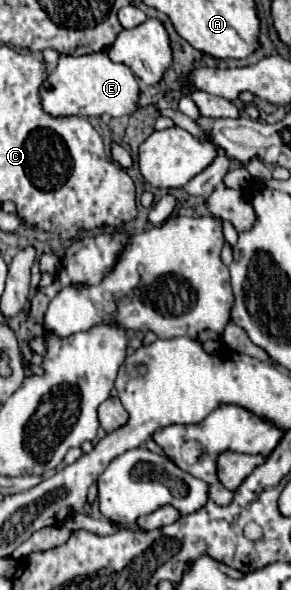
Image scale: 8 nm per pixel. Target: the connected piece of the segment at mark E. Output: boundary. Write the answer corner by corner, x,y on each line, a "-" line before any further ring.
90,53
80,57
60,55
58,67
54,69
54,73
48,75
48,79
40,87
40,97
44,111
48,111
54,117
100,117
104,113
110,117
124,117
132,115
138,109
140,87
132,69
122,63
112,63
106,53

